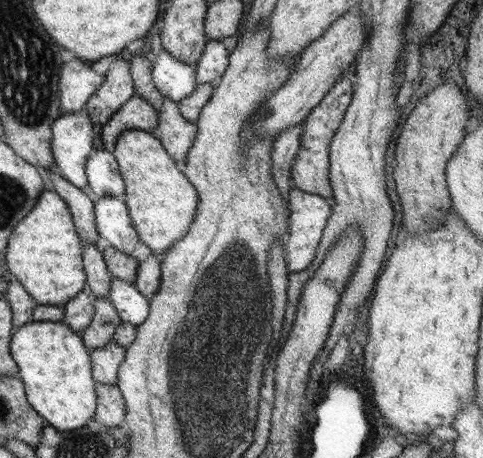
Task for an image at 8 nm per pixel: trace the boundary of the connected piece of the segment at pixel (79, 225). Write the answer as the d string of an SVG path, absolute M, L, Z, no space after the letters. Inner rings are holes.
M50 171L48 179L54 184L54 192L67 203L76 231L83 243L92 242L98 245L99 233L95 223L95 203L79 187L72 185L59 174Z

